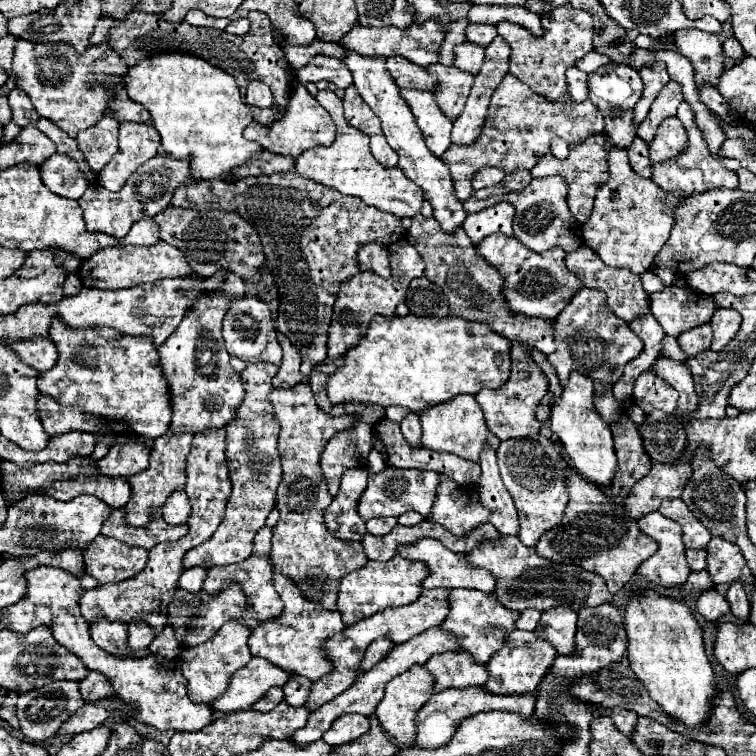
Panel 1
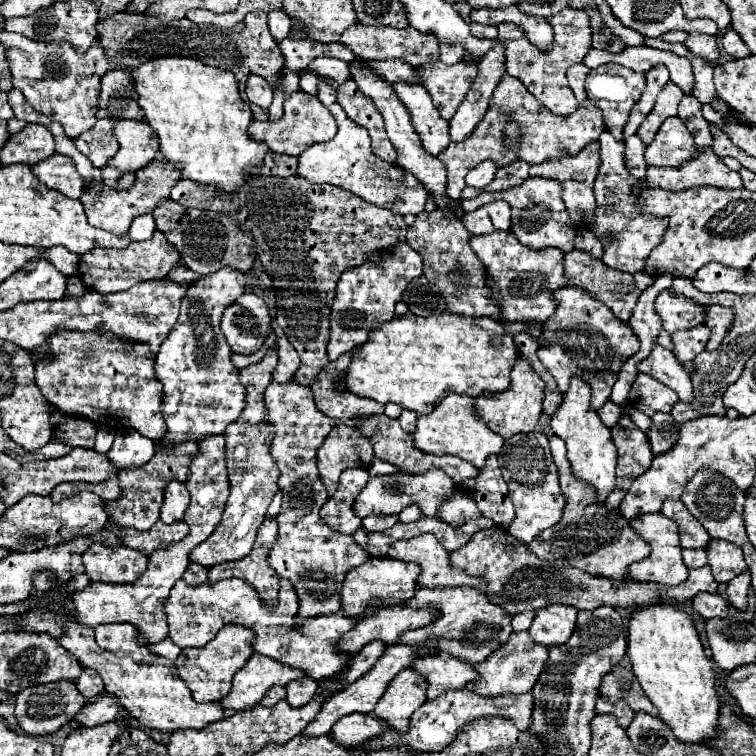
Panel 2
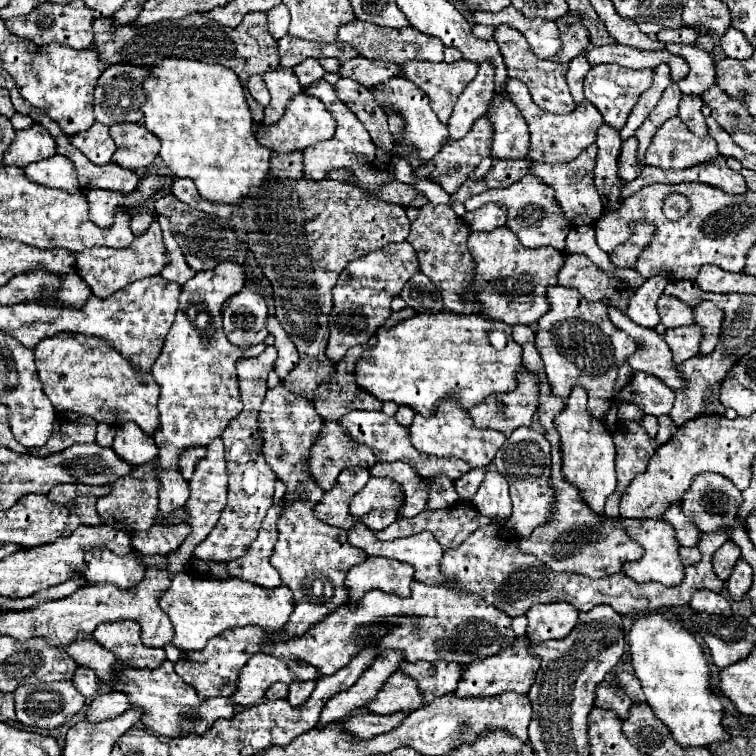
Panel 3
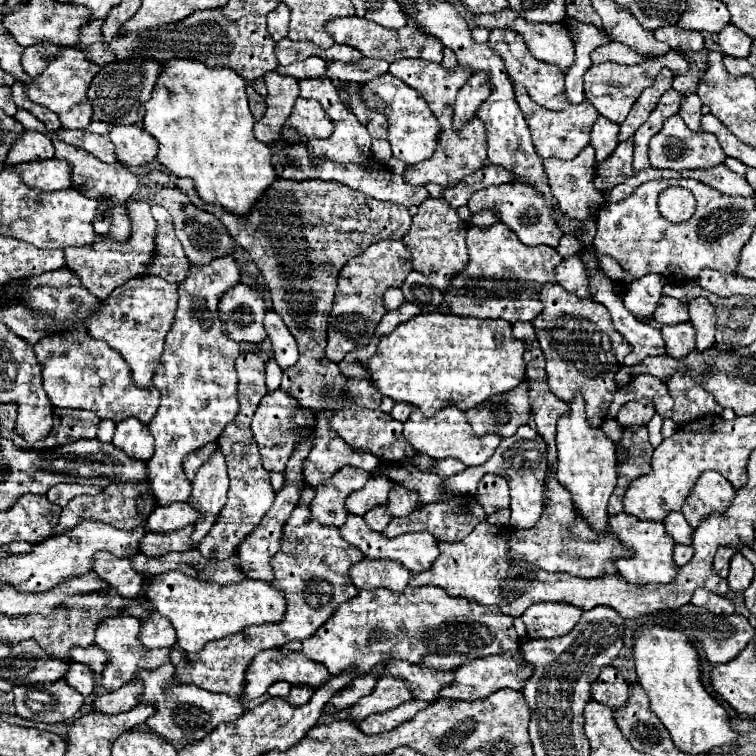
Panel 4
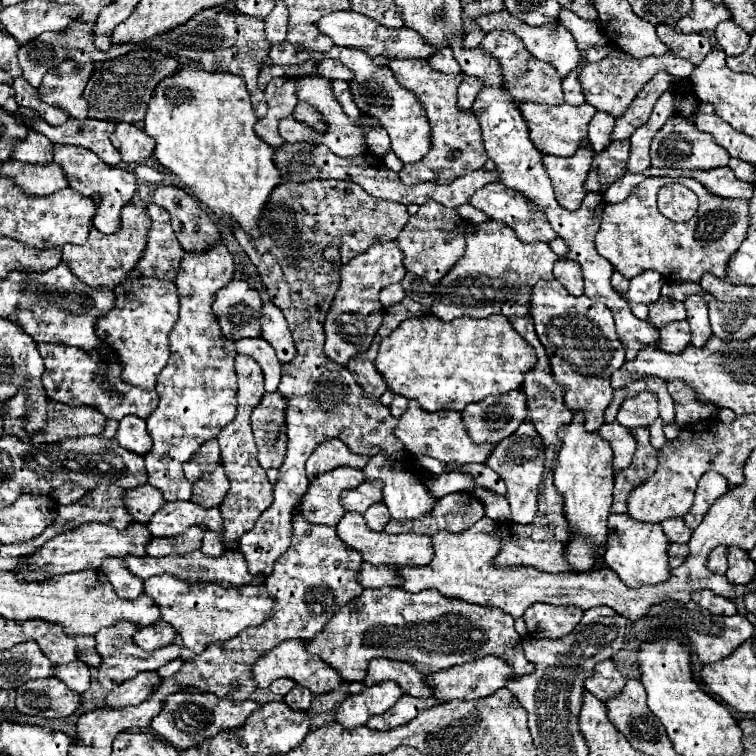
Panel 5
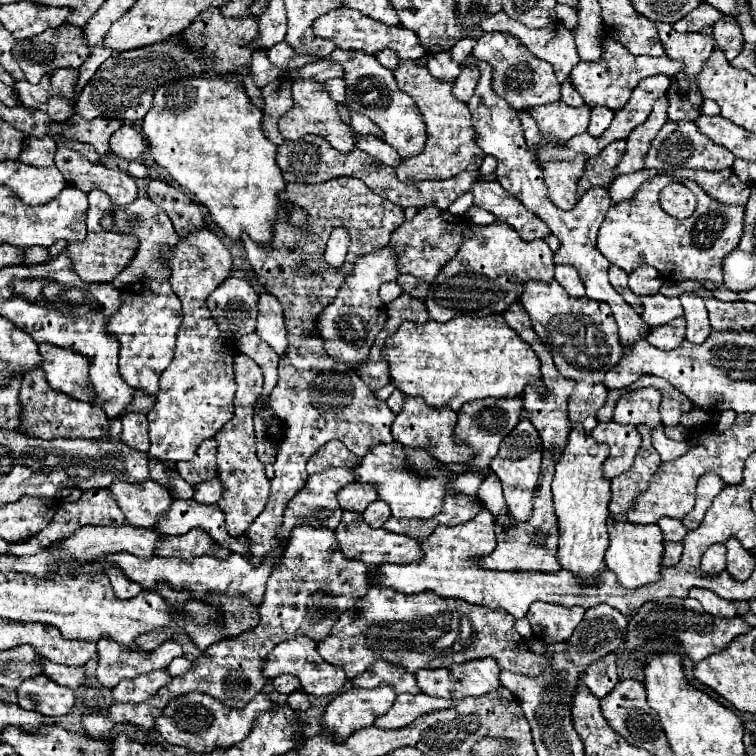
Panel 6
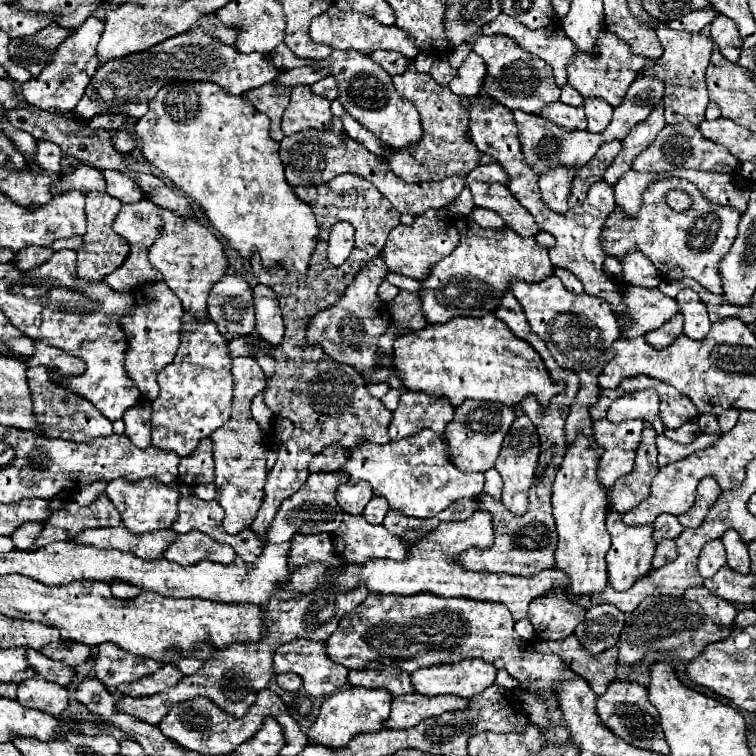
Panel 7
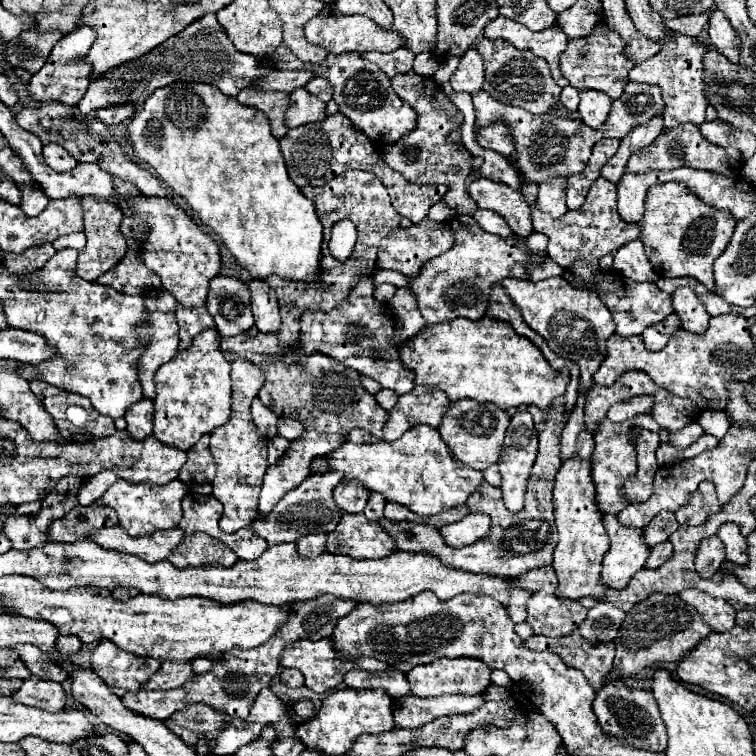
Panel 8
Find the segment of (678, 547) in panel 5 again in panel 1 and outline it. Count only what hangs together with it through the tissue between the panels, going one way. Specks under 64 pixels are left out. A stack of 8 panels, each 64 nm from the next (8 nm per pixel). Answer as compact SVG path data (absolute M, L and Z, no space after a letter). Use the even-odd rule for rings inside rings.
M688 550L686 558L688 558L688 564L694 572L706 570L706 550Z

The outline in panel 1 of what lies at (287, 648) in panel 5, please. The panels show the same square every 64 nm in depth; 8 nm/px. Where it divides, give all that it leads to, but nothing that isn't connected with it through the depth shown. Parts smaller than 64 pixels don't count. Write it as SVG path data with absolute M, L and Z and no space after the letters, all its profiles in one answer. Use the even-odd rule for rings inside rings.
M252 658L244 668L232 674L226 692L216 698L210 708L214 712L236 712L258 702L270 688L284 686L288 672L274 668L264 658Z

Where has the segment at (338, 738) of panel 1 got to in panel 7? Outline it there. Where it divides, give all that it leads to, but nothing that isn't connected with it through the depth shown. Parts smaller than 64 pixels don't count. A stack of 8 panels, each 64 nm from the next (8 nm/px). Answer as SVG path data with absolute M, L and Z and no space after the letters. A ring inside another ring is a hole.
M404 694L396 696L392 702L392 712L388 720L384 720L384 726L390 730L398 728L412 728L414 724L438 716L452 710L464 710L468 706L468 700L456 698L456 696L424 696L424 694Z

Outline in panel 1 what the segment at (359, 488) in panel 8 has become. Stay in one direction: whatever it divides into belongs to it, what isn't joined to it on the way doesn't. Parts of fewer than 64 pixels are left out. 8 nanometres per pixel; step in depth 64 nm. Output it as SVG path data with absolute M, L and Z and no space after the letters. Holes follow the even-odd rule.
M386 466L378 474L368 476L368 488L364 490L360 502L358 502L358 514L364 520L380 518L380 516L402 516L408 510L414 510L422 516L428 516L436 498L436 486L438 486L438 472L416 472L410 468L392 468Z

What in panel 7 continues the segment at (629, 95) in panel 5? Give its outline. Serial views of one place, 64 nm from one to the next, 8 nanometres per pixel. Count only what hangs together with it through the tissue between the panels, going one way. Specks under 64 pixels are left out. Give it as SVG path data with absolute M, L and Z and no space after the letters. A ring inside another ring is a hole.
M606 30L600 32L596 48L598 48L596 56L576 52L574 62L568 66L568 84L574 90L578 90L586 100L602 98L610 106L618 106L624 100L630 84L638 78L638 74L652 68L652 64L656 64L656 60L648 60L644 56L632 54L628 44L624 44L624 40L620 40L618 36L614 36L612 32L606 32Z

